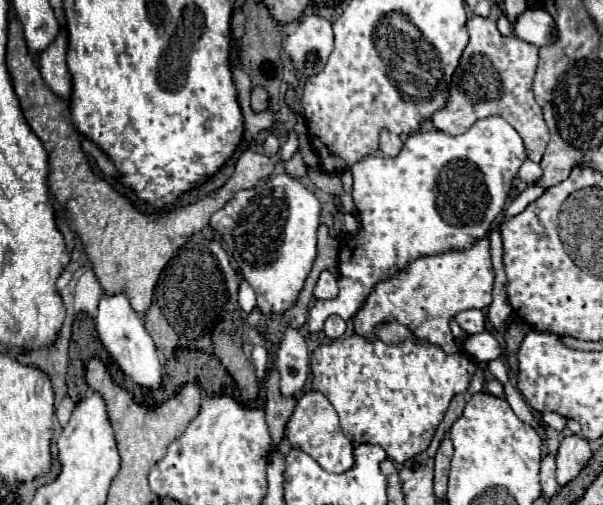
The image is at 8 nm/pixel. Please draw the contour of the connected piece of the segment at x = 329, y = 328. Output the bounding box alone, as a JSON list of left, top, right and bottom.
[324,316,346,340]

